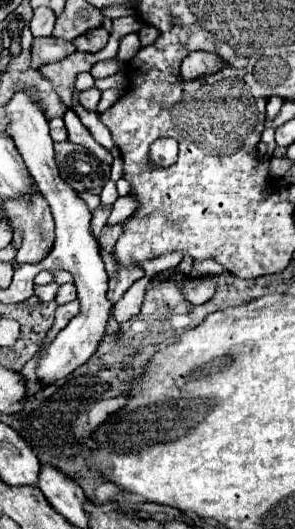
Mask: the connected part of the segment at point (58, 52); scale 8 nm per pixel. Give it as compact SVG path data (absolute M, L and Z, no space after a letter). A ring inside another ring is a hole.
M36 37L32 41L32 57L30 57L30 67L40 69L42 65L54 63L64 59L66 55L74 53L74 45L70 41L60 41L52 37Z

